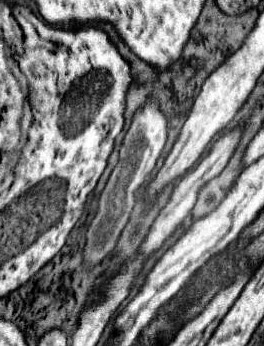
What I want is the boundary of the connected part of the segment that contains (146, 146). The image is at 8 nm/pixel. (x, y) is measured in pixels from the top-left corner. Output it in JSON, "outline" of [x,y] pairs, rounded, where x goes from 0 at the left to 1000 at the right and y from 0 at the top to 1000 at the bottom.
{"outline":[[[557,275],[549,303],[527,309],[504,332],[496,367],[473,384],[473,402],[451,425],[451,465],[428,483],[428,494],[405,517],[405,535],[375,569],[375,604],[330,656],[314,760],[307,760],[322,777],[352,777],[360,766],[390,760],[436,725],[451,679],[458,679],[466,656],[481,650],[489,621],[511,598],[511,564],[572,512],[572,494],[587,488],[587,471],[595,471],[595,460],[625,425],[625,408],[633,408],[633,338],[602,315],[595,280]]]}

